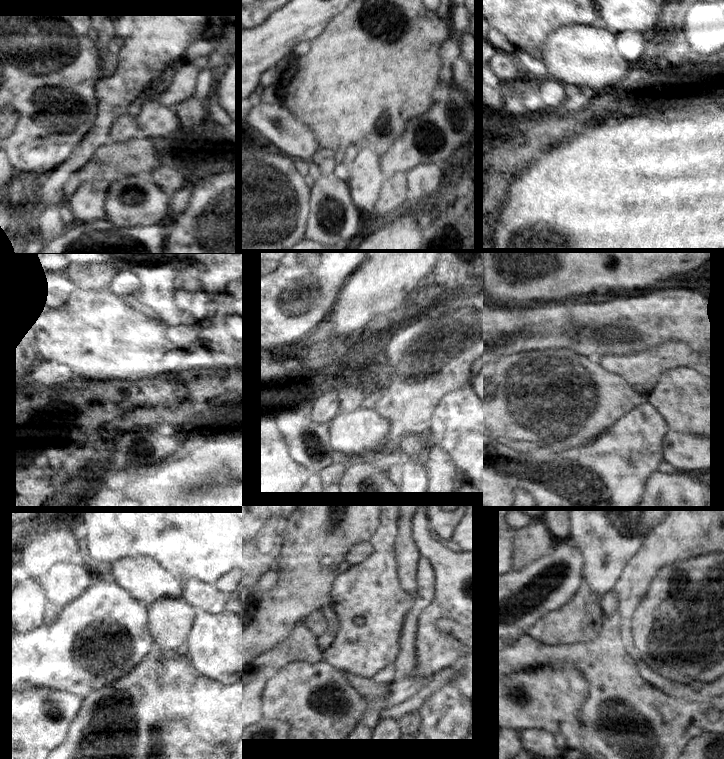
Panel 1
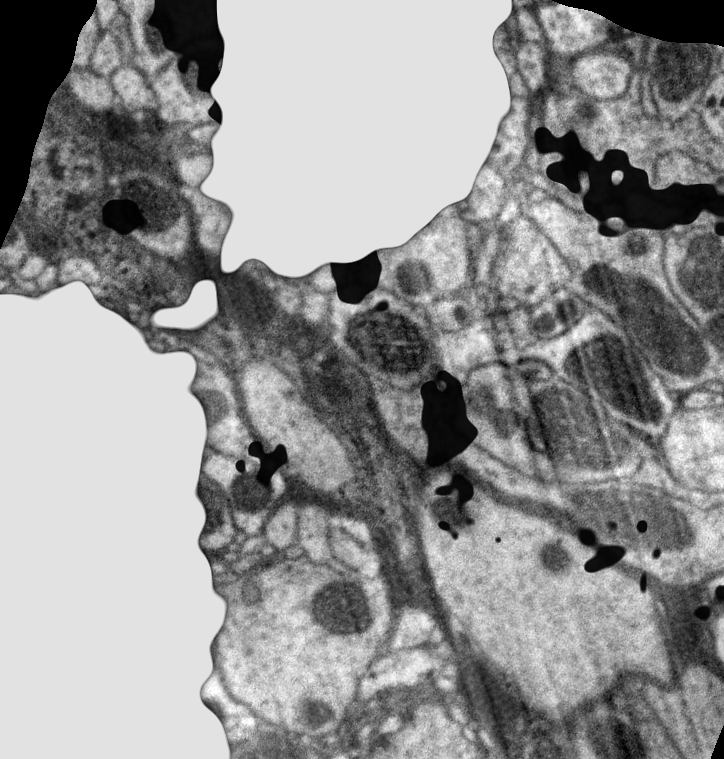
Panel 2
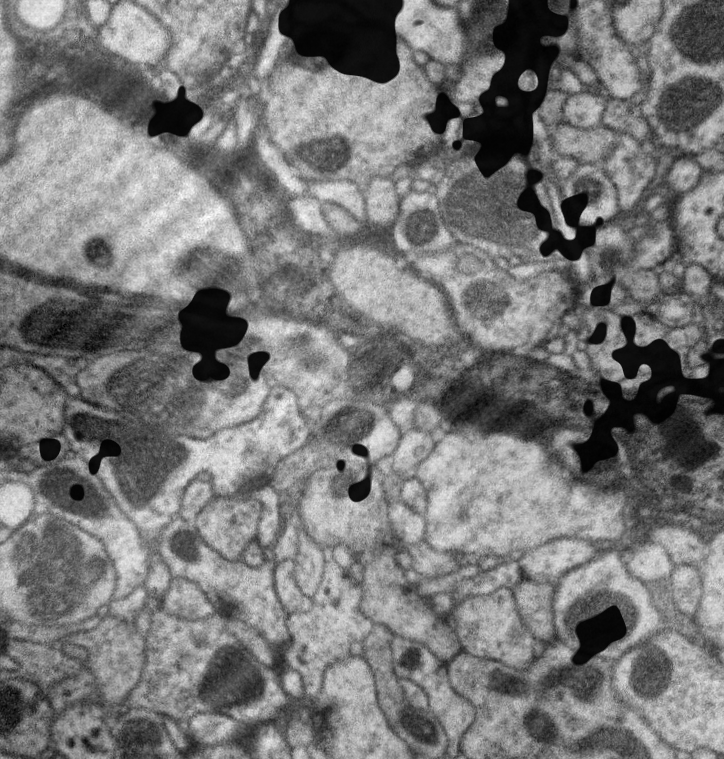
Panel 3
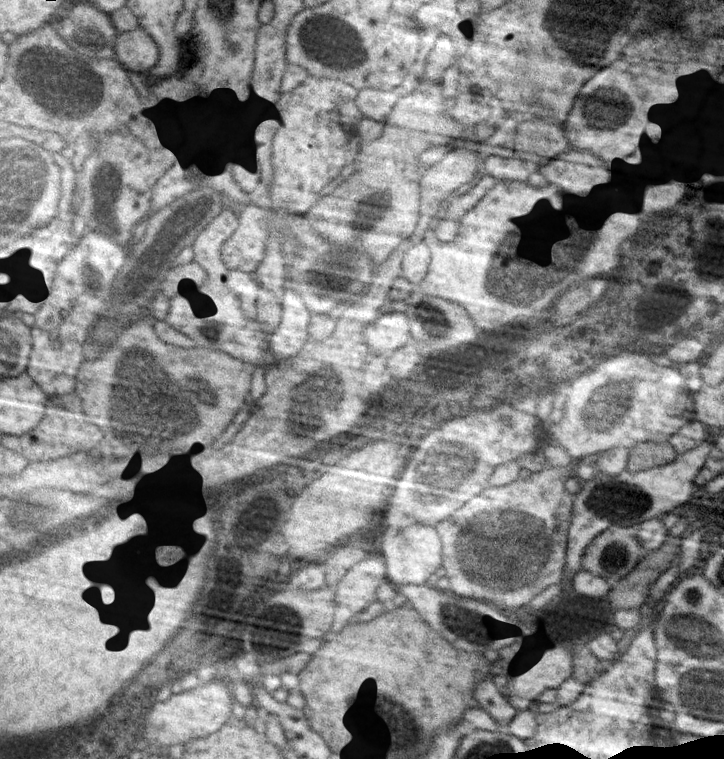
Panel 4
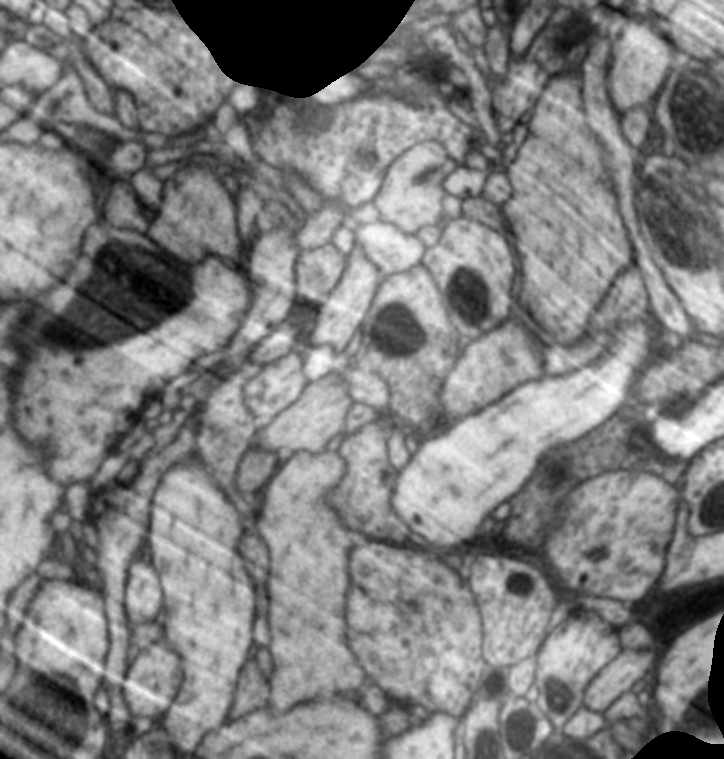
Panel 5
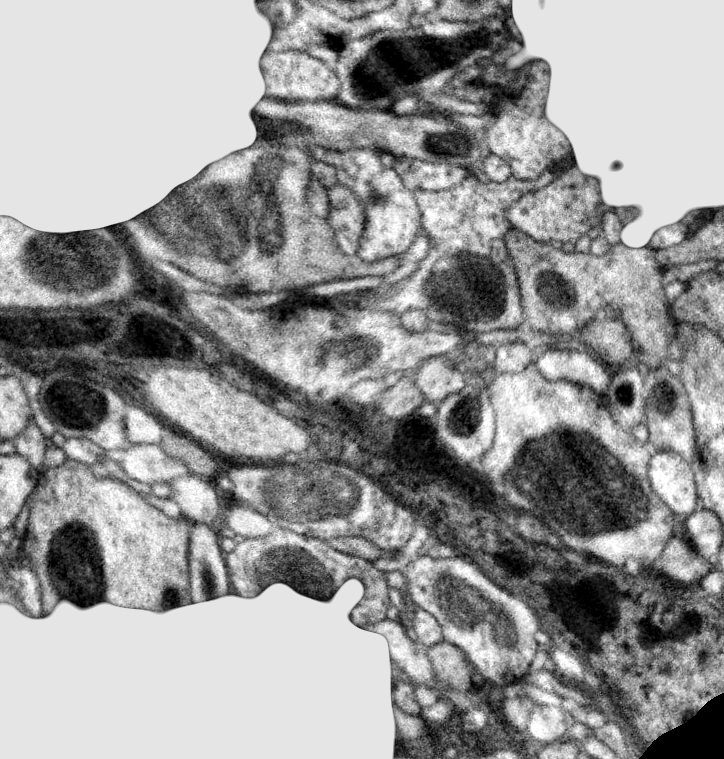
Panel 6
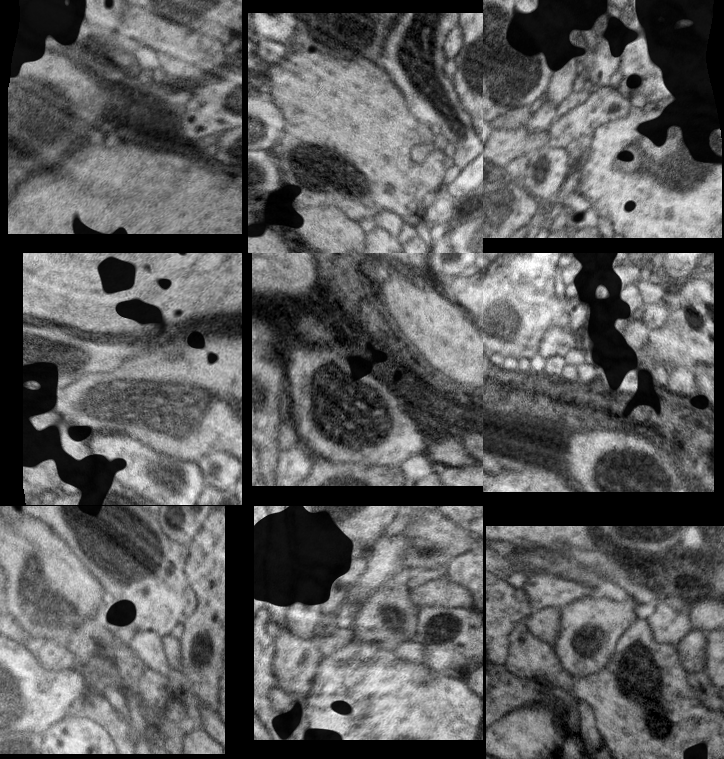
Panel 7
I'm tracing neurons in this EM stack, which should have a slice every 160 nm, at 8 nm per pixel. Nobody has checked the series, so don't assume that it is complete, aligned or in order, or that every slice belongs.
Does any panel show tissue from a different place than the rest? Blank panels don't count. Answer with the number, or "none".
5

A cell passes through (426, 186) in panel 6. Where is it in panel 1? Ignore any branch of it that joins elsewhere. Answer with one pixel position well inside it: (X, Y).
(585, 492)

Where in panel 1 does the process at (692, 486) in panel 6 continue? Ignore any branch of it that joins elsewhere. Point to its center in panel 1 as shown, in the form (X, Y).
(143, 578)

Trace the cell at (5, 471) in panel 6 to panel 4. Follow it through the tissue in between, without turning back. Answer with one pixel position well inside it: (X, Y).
(314, 753)

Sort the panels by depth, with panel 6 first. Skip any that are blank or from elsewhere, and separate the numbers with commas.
6, 4, 1, 3, 2, 7

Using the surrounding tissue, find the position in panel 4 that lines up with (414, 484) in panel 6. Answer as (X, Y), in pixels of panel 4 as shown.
(477, 394)

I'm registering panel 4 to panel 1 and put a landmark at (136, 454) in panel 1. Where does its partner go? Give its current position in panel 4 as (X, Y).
(592, 278)

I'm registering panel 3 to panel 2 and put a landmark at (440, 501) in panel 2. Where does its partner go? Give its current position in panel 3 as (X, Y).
(258, 296)

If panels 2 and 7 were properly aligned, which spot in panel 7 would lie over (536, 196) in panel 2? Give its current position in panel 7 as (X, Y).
(218, 631)

